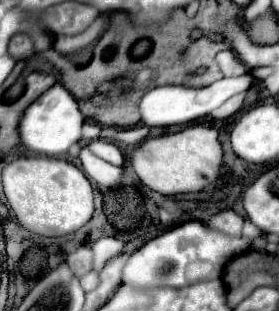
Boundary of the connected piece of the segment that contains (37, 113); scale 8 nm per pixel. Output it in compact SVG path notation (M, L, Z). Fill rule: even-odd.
M55 84L25 110L23 120L19 124L21 144L37 154L59 158L65 156L69 148L81 140L81 126L83 126L83 114L79 112L75 98L61 84Z

